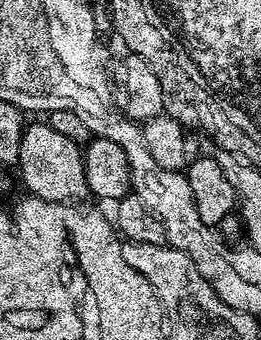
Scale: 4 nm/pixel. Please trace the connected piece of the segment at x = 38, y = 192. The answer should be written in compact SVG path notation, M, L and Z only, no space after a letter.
M48 123L42 125L27 124L22 130L22 142L18 152L16 172L26 184L25 192L32 197L39 197L48 203L82 203L87 200L90 188L84 175L83 146L77 141L52 131Z

